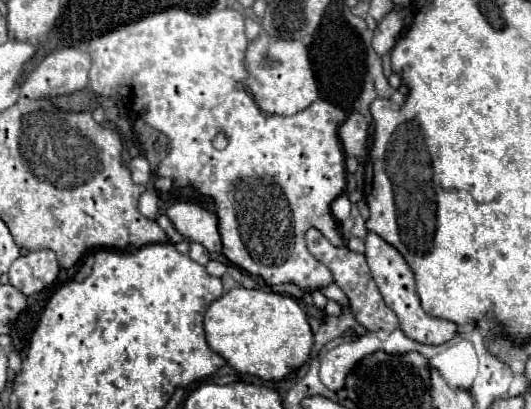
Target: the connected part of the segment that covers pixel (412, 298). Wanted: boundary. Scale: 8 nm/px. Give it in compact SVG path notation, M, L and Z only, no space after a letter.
M369 231L367 237L365 237L365 257L367 257L371 275L373 275L375 283L377 283L377 287L379 287L387 307L391 307L397 313L399 323L401 323L401 331L407 337L411 337L411 339L415 339L419 343L439 345L439 343L447 343L447 339L451 339L451 335L455 335L455 331L457 331L455 323L431 317L431 315L427 315L423 311L423 307L419 303L417 289L415 289L415 275L413 275L411 267L407 265L407 261L403 259L403 255L393 245L389 245L377 233Z

